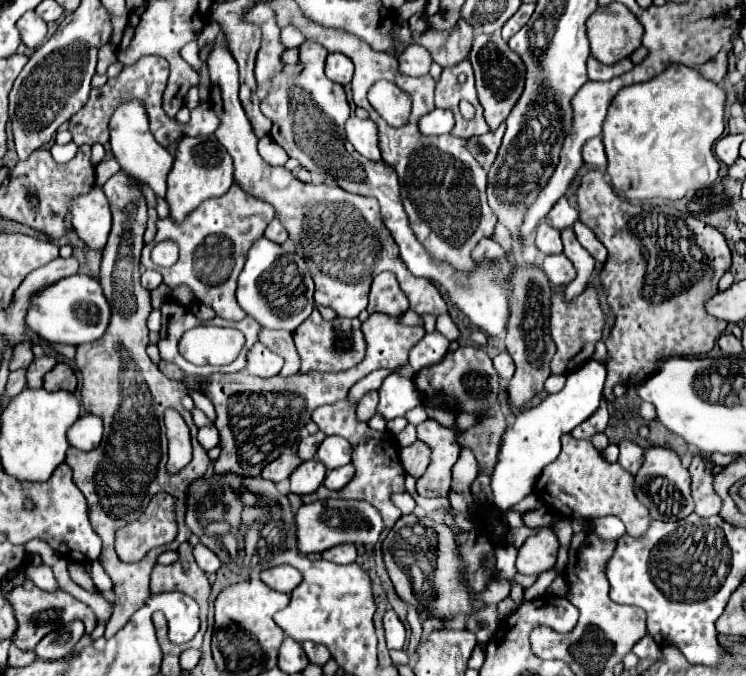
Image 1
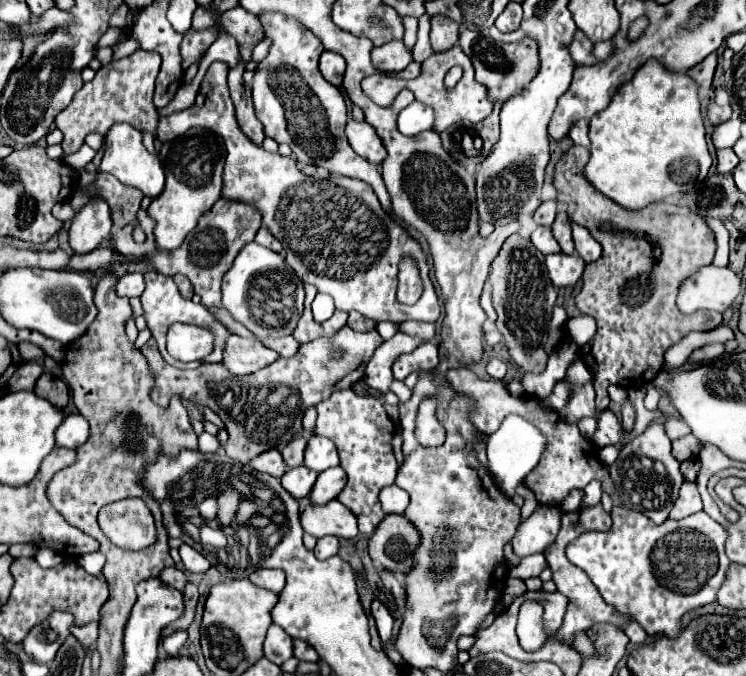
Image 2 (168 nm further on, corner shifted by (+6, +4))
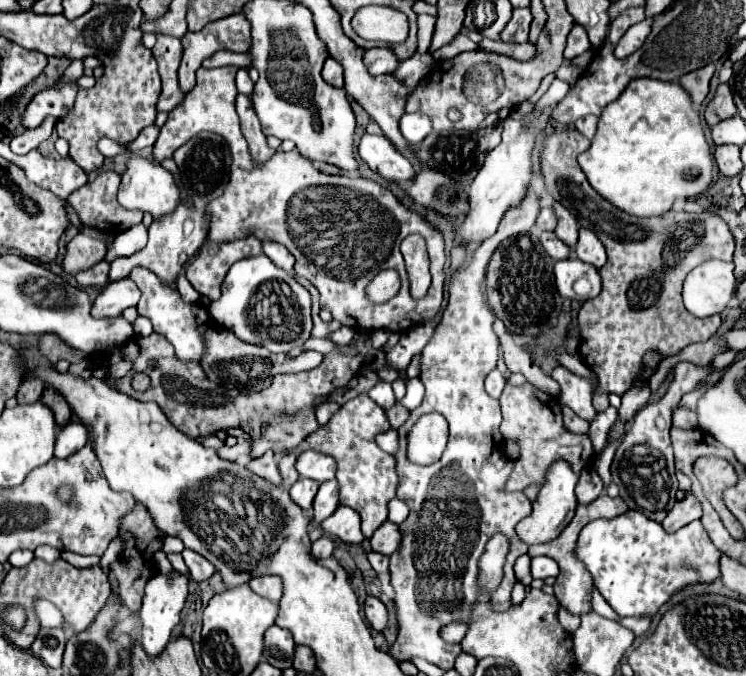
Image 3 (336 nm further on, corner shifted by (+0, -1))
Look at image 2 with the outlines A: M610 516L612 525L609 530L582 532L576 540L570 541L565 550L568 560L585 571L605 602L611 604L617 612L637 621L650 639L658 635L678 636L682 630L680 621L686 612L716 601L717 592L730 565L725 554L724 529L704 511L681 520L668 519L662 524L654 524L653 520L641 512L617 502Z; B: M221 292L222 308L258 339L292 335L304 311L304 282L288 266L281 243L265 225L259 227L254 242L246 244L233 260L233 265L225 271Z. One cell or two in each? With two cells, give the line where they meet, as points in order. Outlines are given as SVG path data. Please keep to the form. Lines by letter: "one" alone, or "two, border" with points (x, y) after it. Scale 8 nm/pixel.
A: one
B: two, border (254, 242), (268, 247), (282, 253)

